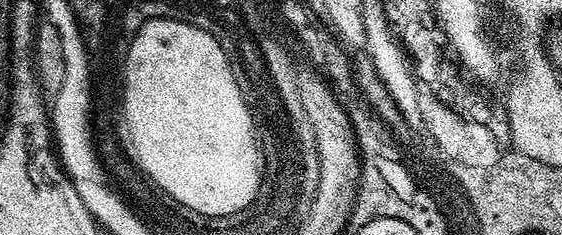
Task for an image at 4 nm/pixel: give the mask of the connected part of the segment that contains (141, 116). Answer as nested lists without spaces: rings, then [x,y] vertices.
[[[174,18],[146,20],[136,36],[131,38],[128,46],[125,65],[125,91],[122,93],[122,111],[125,113],[125,134],[131,139],[131,152],[135,155],[134,163],[140,172],[152,180],[165,194],[173,194],[177,202],[189,206],[192,214],[200,212],[203,216],[231,216],[234,212],[242,213],[249,207],[253,199],[251,192],[255,192],[255,140],[251,140],[251,117],[249,106],[243,97],[242,90],[237,86],[236,80],[231,80],[231,72],[227,72],[227,62],[230,59],[216,33],[206,32],[195,24],[186,24],[183,20]]]

